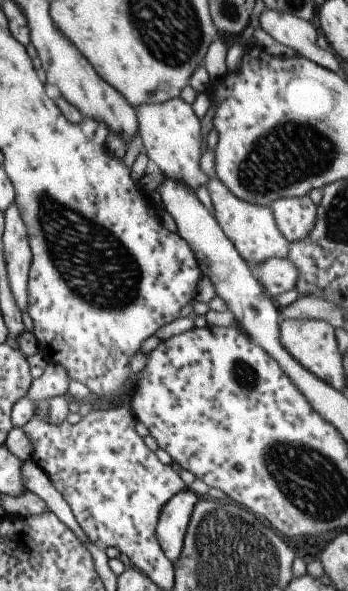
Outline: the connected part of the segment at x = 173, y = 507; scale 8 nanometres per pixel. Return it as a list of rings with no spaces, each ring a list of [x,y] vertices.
[[[185,488],[176,493],[160,511],[154,536],[170,564],[174,563],[181,553],[188,521],[196,503],[195,493]]]

